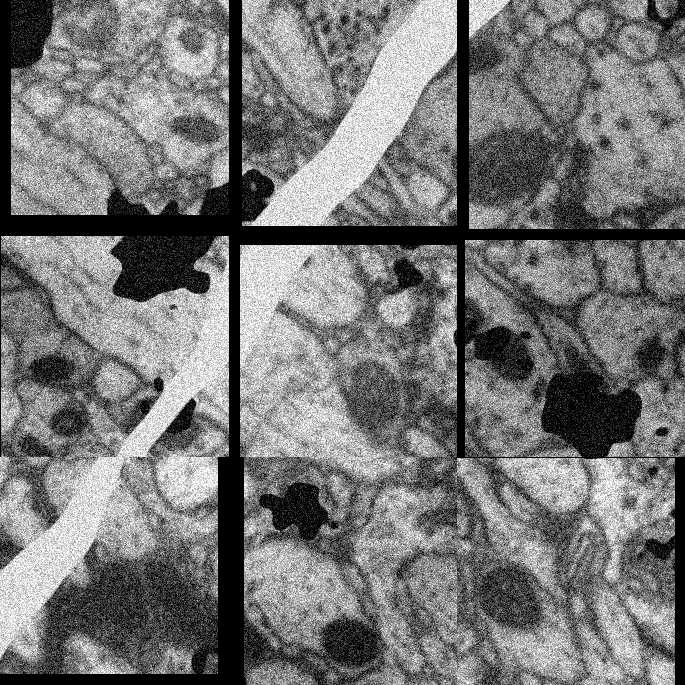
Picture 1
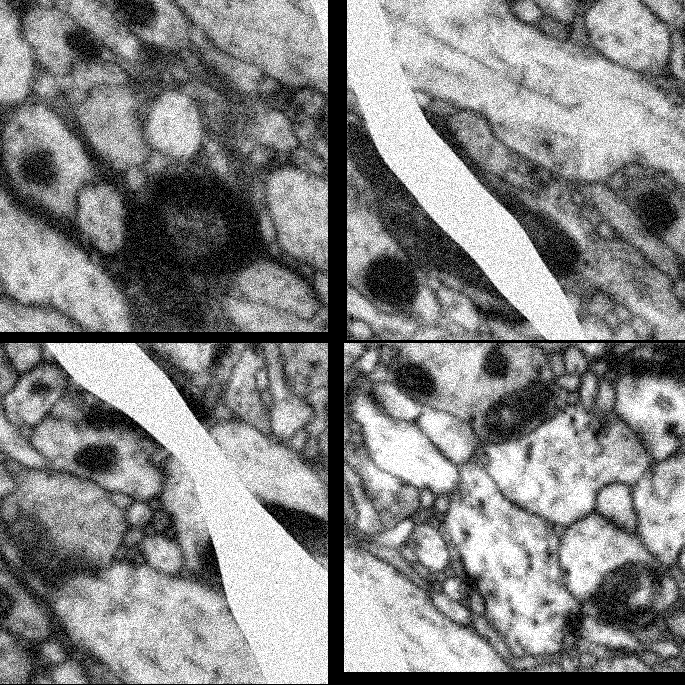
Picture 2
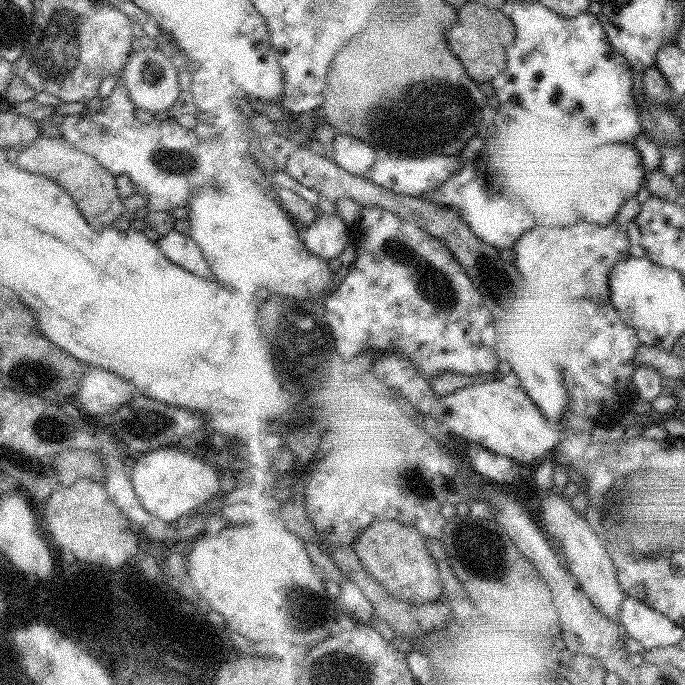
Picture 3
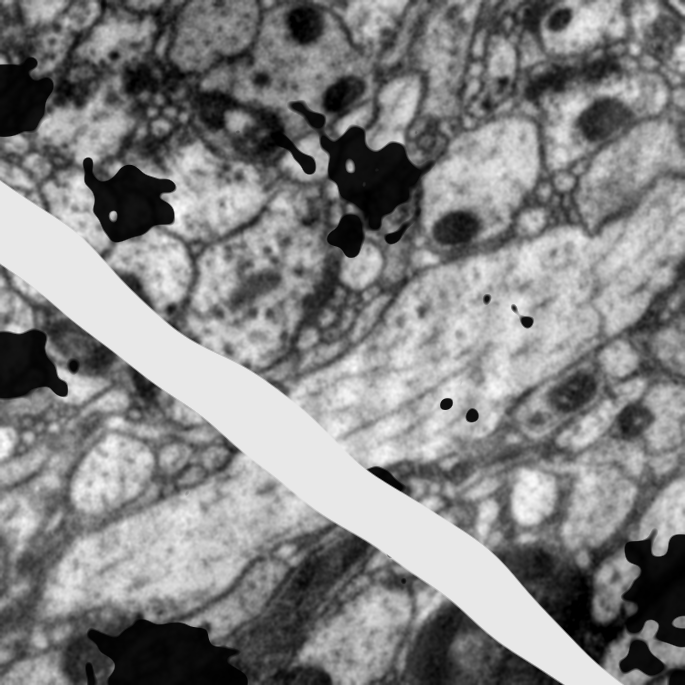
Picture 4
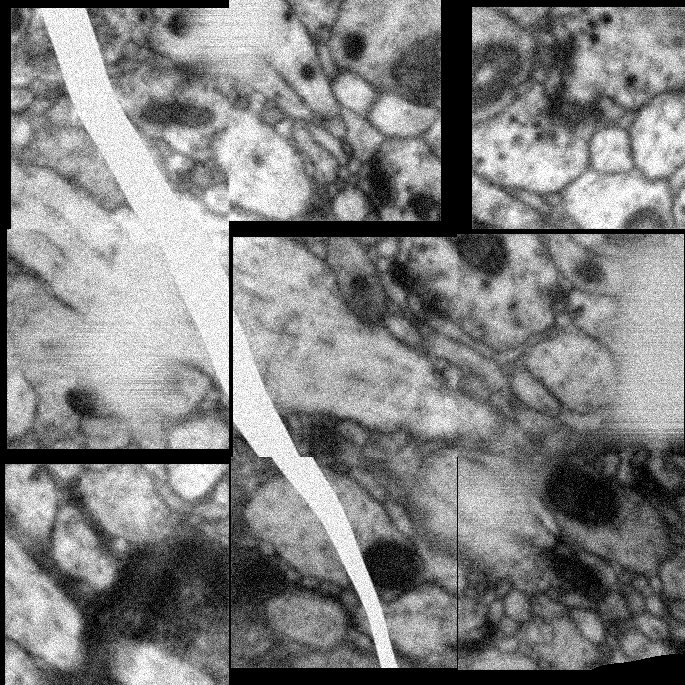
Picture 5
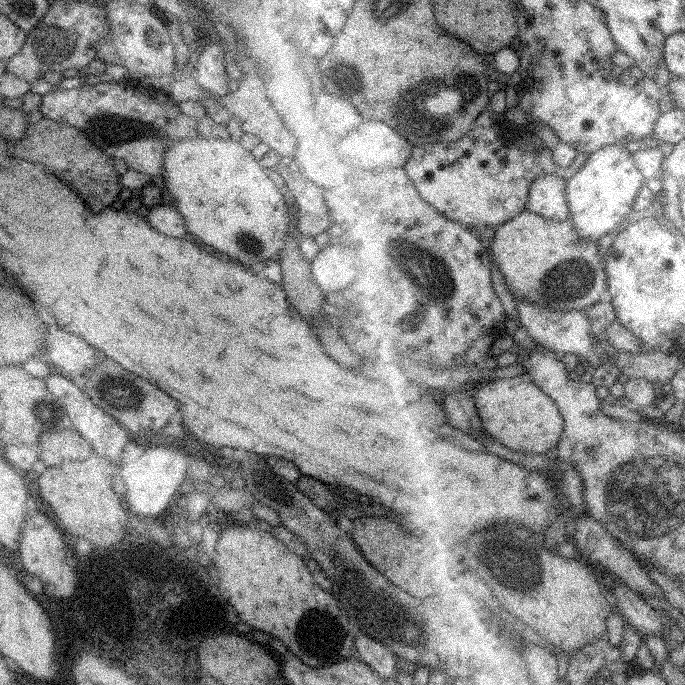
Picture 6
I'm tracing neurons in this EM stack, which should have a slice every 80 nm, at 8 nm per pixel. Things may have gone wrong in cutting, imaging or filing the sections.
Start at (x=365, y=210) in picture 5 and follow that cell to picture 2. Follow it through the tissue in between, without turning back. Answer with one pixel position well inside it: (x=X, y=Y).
(x=430, y=547)

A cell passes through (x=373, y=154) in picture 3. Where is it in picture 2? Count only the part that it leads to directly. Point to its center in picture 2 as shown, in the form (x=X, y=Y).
(x=398, y=404)

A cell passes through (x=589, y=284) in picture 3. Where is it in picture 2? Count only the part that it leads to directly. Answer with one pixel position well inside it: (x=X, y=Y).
(x=607, y=574)

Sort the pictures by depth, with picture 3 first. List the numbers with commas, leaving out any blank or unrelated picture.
3, 1, 5, 6, 4, 2

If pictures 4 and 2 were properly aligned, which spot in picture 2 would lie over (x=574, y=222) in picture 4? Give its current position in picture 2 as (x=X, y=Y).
(x=127, y=549)

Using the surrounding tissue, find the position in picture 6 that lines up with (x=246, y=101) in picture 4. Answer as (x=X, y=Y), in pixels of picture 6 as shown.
(x=435, y=83)

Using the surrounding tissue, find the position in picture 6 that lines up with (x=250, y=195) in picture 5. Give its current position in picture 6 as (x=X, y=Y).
(x=228, y=240)

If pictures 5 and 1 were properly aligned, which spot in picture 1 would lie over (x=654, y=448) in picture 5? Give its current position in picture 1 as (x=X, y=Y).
(x=608, y=556)

